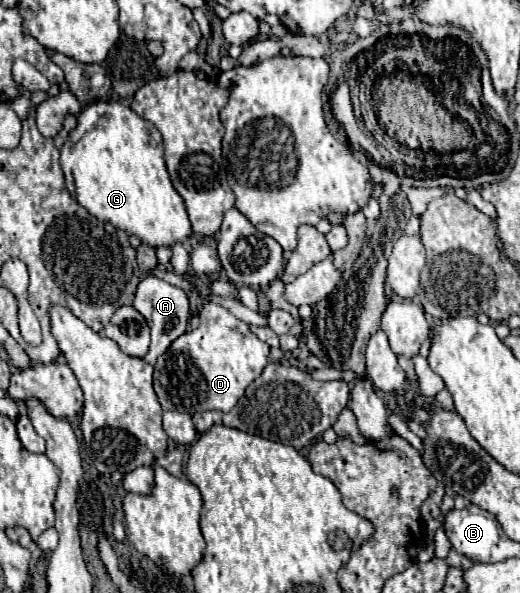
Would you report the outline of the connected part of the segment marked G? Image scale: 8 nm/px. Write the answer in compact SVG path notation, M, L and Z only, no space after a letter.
M112 99L90 103L78 113L78 123L70 131L62 149L74 153L72 175L76 183L76 199L90 215L94 215L100 221L112 223L114 227L126 231L128 235L140 237L142 243L152 247L174 245L190 237L192 229L184 201L172 187L170 175L164 165L162 135L150 121L144 121L140 115L136 115L136 111Z

